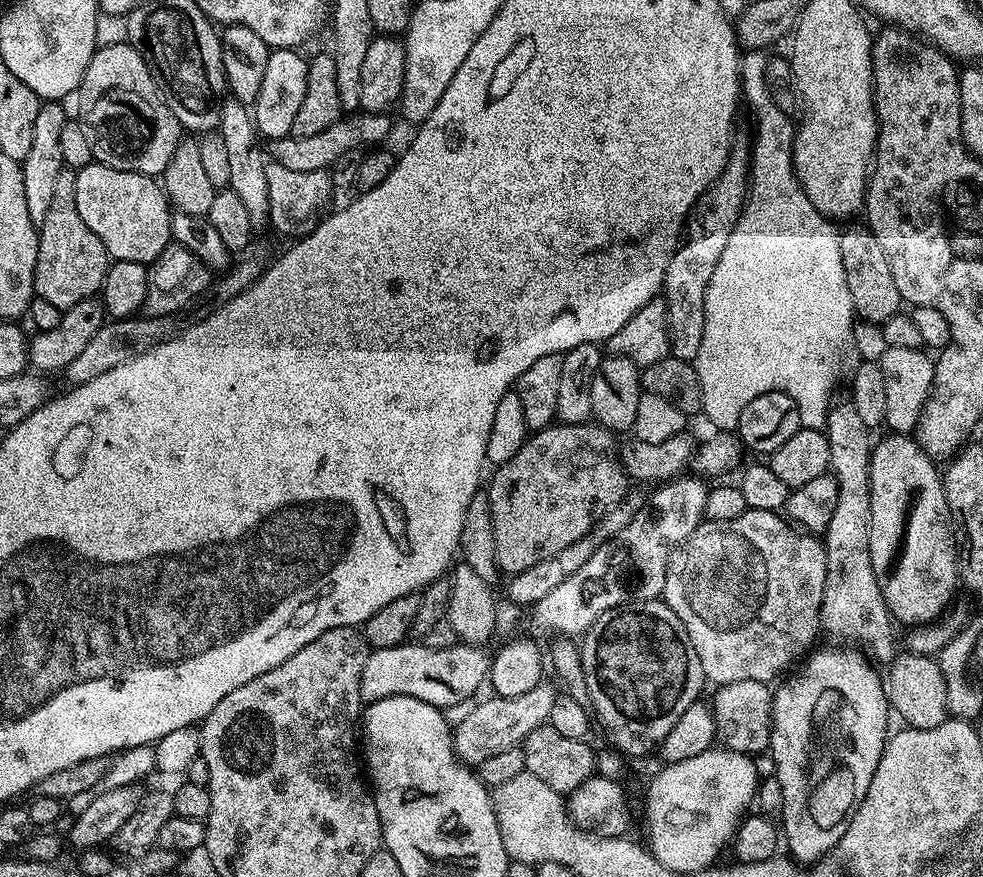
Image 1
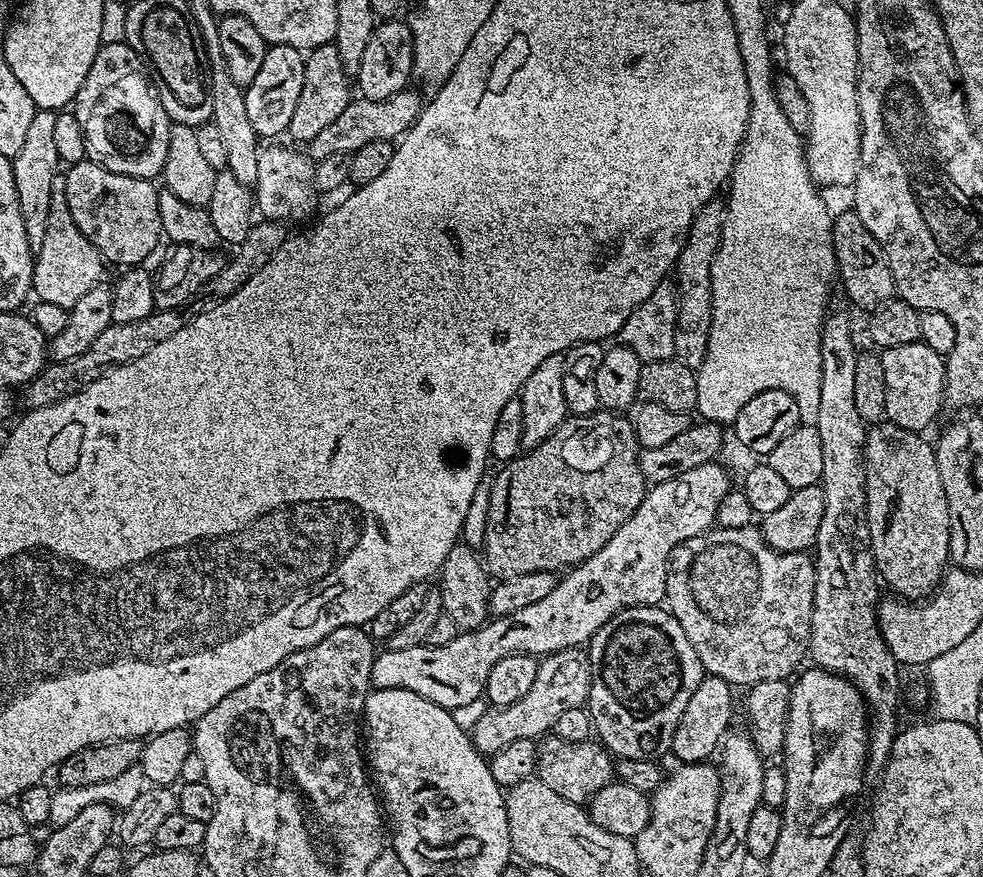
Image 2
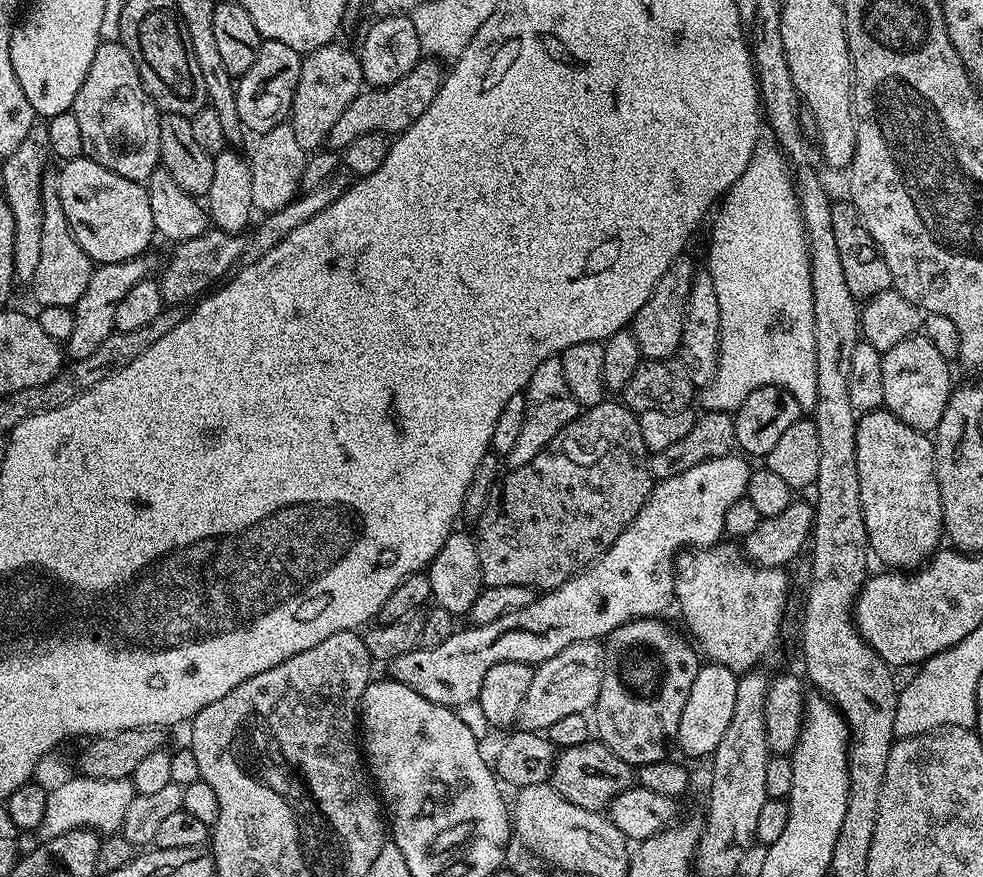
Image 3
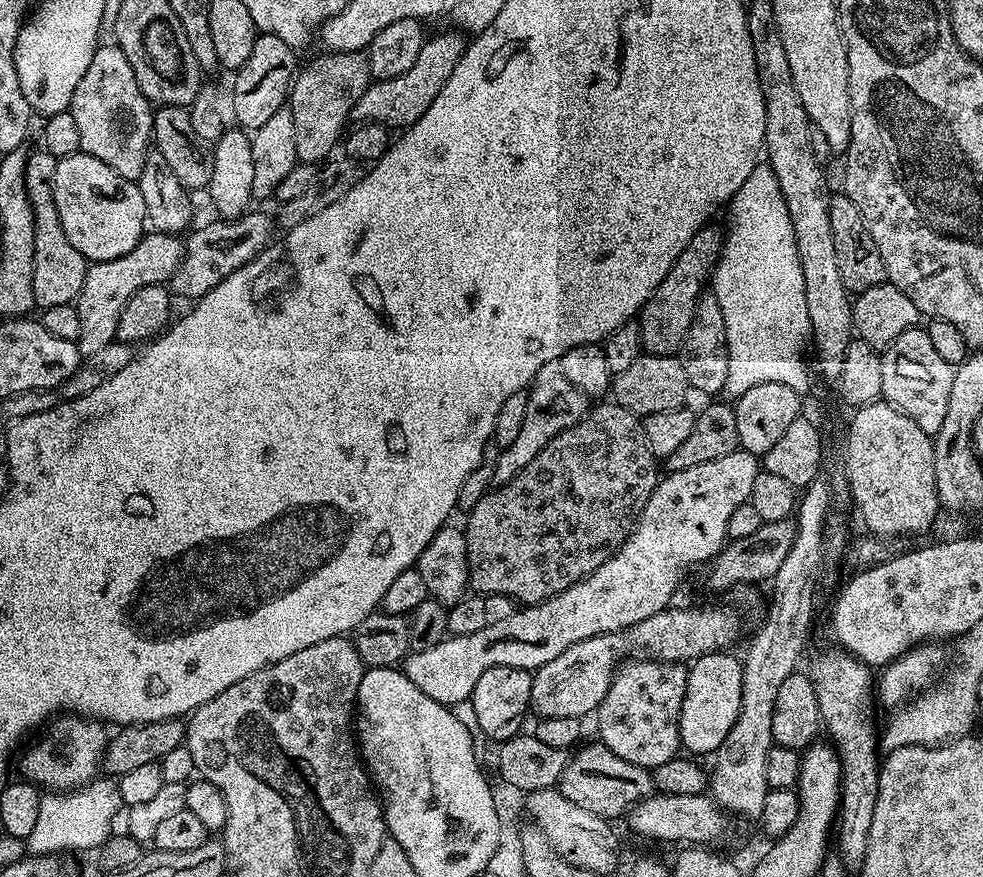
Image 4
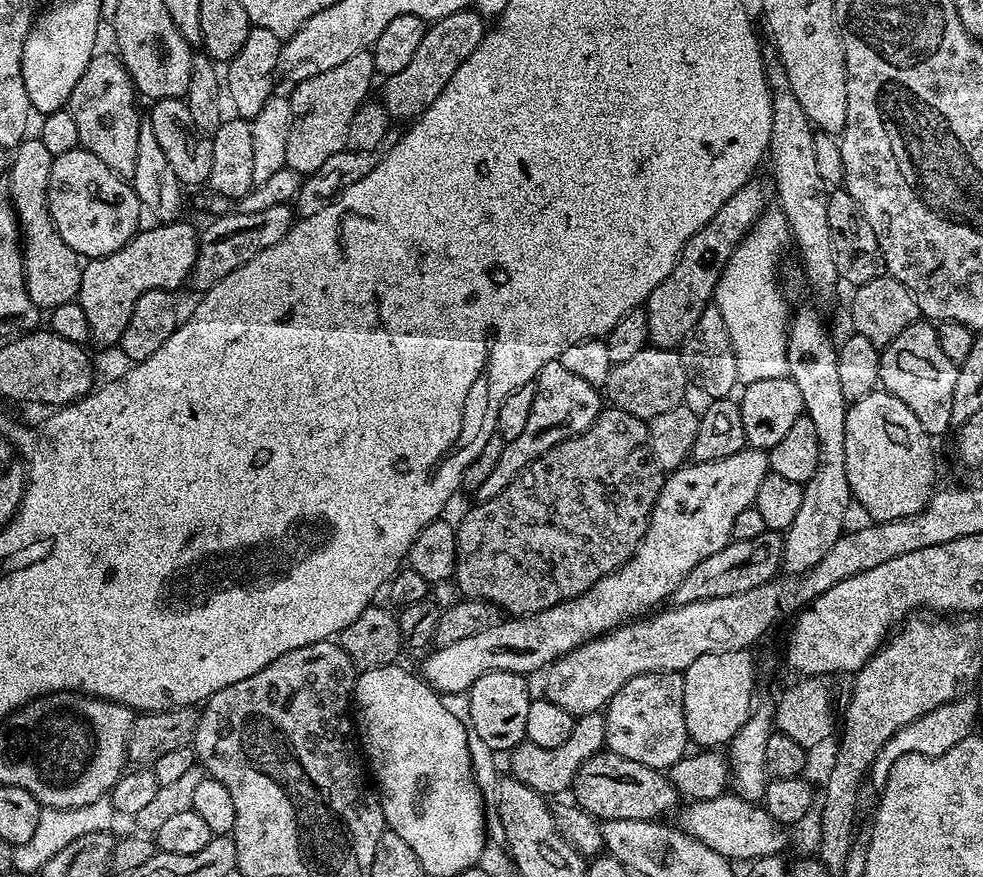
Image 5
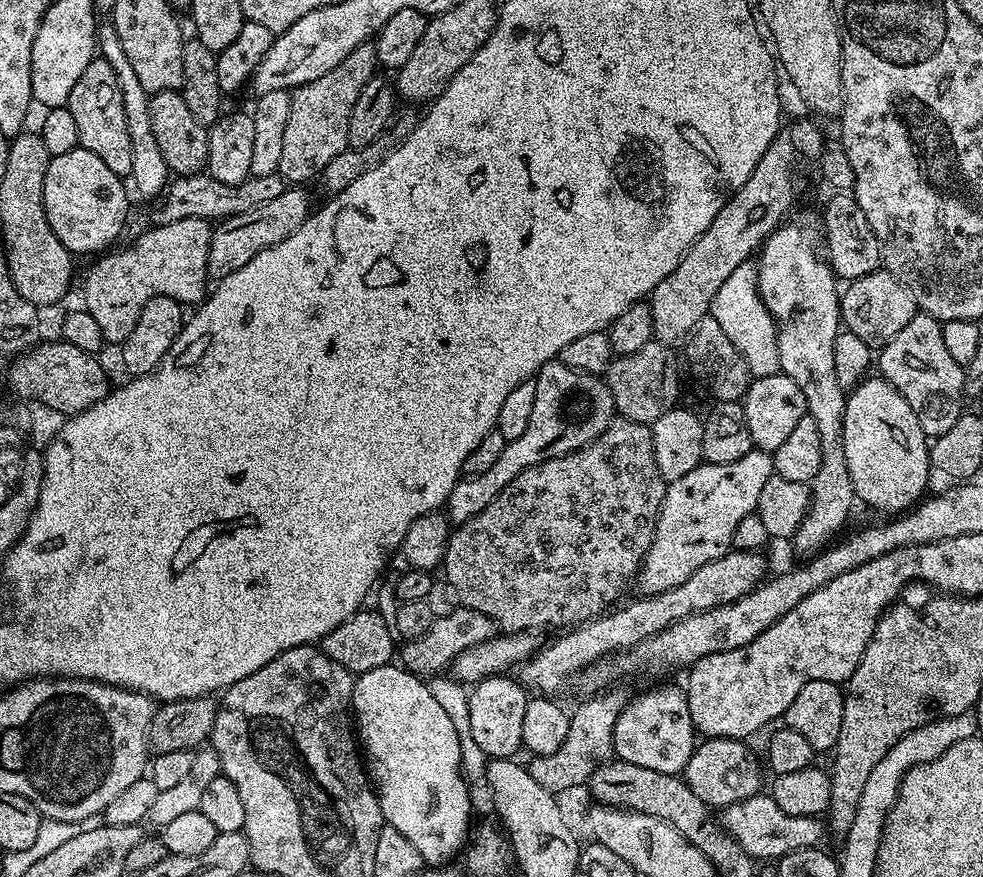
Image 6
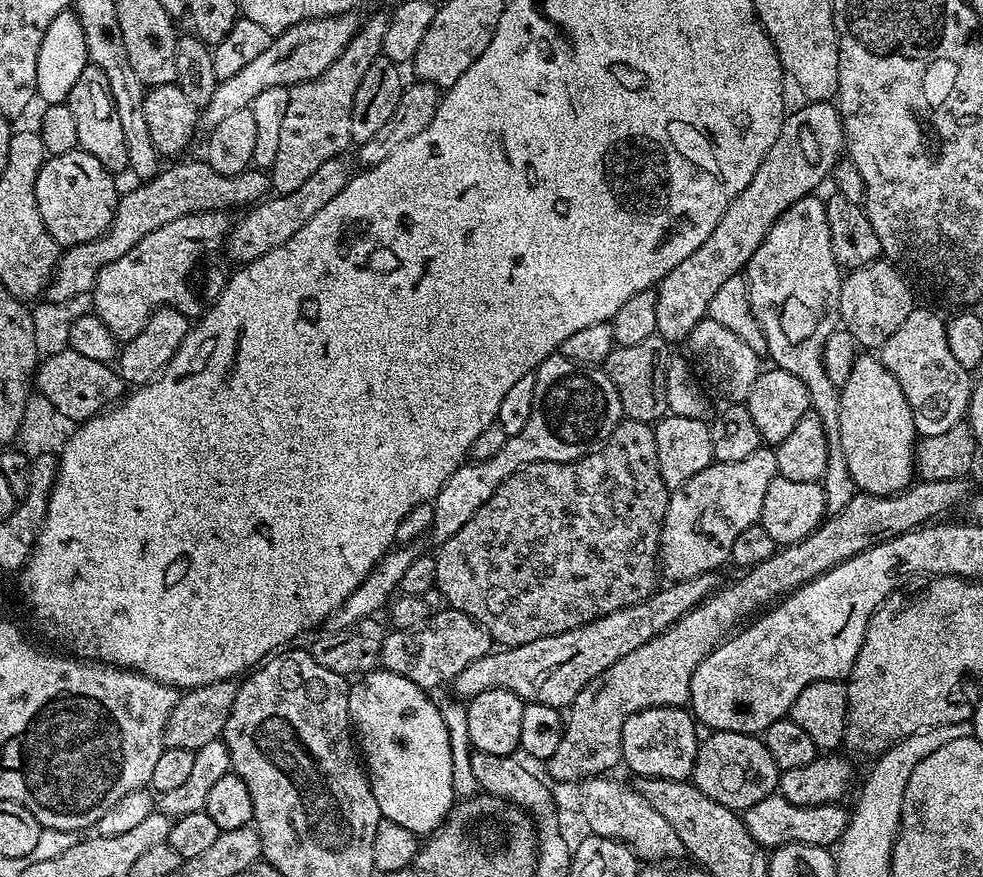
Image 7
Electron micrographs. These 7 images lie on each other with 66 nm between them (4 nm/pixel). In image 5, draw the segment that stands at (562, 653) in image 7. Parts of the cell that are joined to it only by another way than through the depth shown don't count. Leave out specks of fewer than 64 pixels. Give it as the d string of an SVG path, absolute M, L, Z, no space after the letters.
M765 530L762 534L758 534L758 538L731 539L725 548L718 550L718 554L710 554L710 558L702 558L702 562L698 562L698 566L694 566L694 570L690 570L686 578L682 578L678 590L670 597L671 603L673 605L689 604L710 598L726 598L730 594L742 594L746 590L754 590L754 586L762 586L767 580L776 579L781 571L783 559L784 537L781 533Z

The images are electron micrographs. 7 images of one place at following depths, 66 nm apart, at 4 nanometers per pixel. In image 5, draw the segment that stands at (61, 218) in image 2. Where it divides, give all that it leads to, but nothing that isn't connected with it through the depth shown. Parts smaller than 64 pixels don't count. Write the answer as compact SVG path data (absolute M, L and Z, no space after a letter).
M26 138L15 148L11 156L12 165L8 168L6 179L10 186L10 198L20 223L20 238L24 245L26 290L36 303L36 307L41 310L51 310L63 304L71 304L80 294L82 260L74 250L70 250L70 246L66 246L66 242L62 242L62 234L58 234L58 230L50 218L48 187L50 186L50 166L54 157L50 154L50 150L46 150L46 146L42 146L42 142L38 138Z

